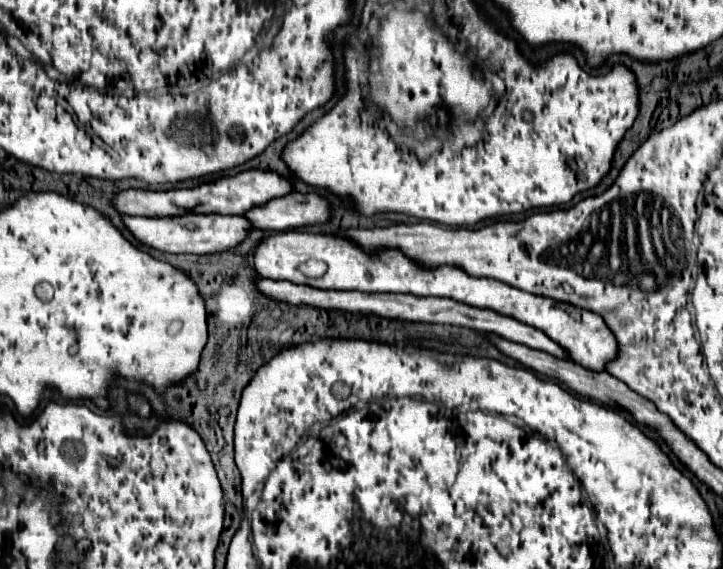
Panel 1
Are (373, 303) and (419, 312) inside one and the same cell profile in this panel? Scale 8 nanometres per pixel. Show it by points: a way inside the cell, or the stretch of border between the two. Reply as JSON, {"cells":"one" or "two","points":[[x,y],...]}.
{"cells":"one","points":[[415,313]]}

